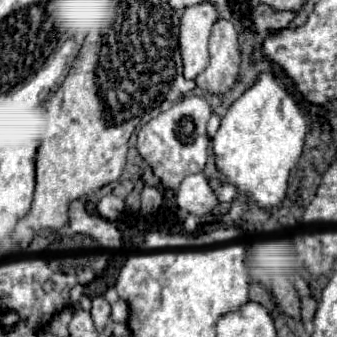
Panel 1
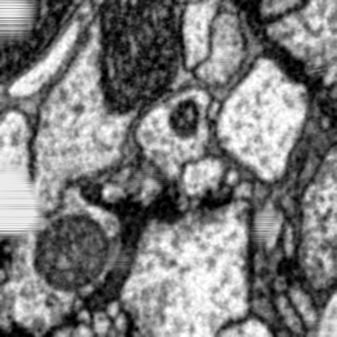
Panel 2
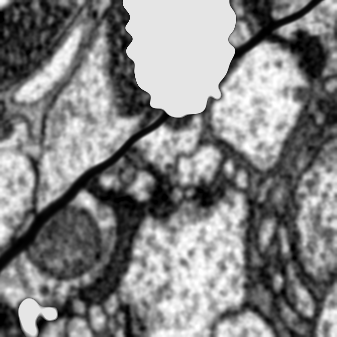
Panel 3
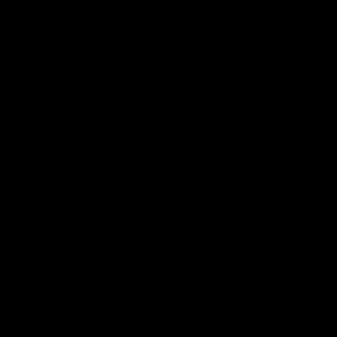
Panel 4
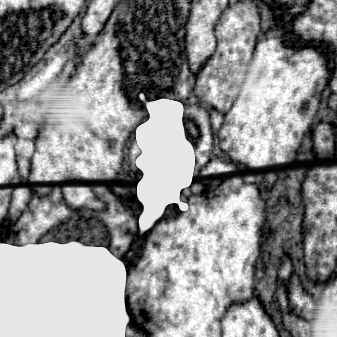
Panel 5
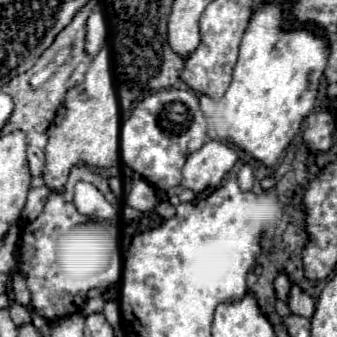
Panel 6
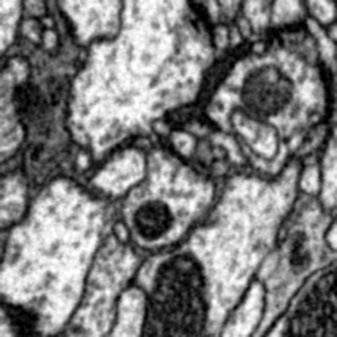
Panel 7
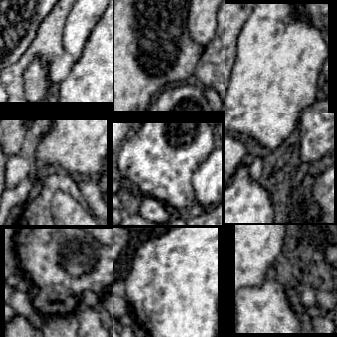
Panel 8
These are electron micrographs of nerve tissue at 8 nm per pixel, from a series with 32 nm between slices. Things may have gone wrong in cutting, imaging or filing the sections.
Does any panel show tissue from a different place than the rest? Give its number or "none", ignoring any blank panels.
none

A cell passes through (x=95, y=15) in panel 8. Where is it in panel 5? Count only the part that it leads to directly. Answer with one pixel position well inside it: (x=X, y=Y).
(x=93, y=23)

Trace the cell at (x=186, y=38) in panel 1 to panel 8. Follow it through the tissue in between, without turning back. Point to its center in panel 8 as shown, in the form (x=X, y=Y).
(x=202, y=25)

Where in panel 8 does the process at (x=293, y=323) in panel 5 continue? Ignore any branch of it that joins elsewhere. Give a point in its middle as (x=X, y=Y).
(x=324, y=327)

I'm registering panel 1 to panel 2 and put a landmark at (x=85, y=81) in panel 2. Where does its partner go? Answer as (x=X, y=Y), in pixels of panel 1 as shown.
(x=85, y=91)

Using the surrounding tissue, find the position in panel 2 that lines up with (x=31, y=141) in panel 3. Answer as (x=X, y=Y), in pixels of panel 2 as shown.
(x=25, y=133)

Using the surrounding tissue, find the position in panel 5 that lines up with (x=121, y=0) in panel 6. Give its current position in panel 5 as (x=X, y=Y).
(x=141, y=8)

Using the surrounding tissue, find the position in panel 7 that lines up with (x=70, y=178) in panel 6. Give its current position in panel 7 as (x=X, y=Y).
(x=279, y=162)

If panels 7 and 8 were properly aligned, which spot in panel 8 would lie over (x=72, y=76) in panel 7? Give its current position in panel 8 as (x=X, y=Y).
(x=278, y=254)

